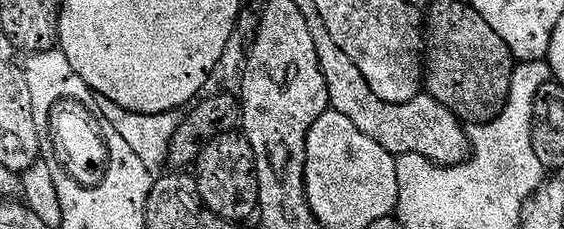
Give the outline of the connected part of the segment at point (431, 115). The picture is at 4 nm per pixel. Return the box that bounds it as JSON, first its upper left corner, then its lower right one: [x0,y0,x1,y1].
[321,49,470,166]

